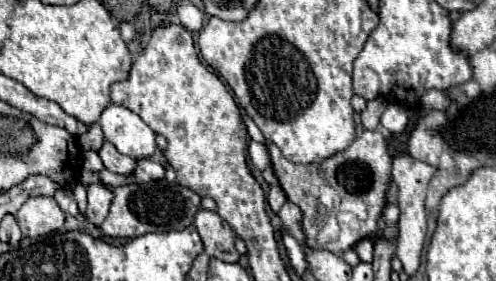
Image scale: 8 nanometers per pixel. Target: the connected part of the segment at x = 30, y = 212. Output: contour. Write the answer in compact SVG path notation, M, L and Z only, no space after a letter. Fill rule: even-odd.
M30 197L16 213L16 221L24 237L40 237L64 225L64 211L54 197Z

